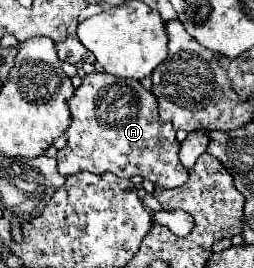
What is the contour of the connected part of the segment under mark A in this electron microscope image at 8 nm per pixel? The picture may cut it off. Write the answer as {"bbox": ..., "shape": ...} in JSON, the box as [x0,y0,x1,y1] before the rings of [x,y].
{"bbox":[57,71,189,189],"shape":[[[93,71],[83,77],[83,83],[75,89],[75,95],[67,101],[71,111],[71,125],[65,131],[67,147],[57,151],[57,163],[59,173],[69,177],[79,171],[91,171],[91,173],[105,173],[111,171],[113,175],[121,179],[131,179],[135,175],[159,183],[163,189],[175,189],[183,185],[189,177],[187,169],[179,163],[179,141],[175,139],[175,129],[169,123],[161,123],[157,115],[157,99],[151,91],[147,91],[139,81],[115,77],[111,73],[99,73]]]}

